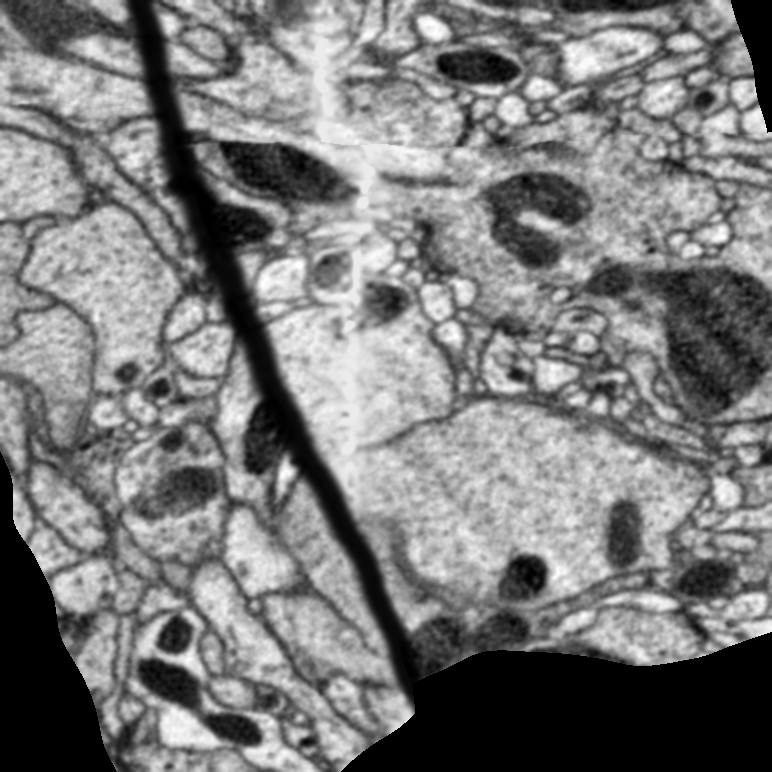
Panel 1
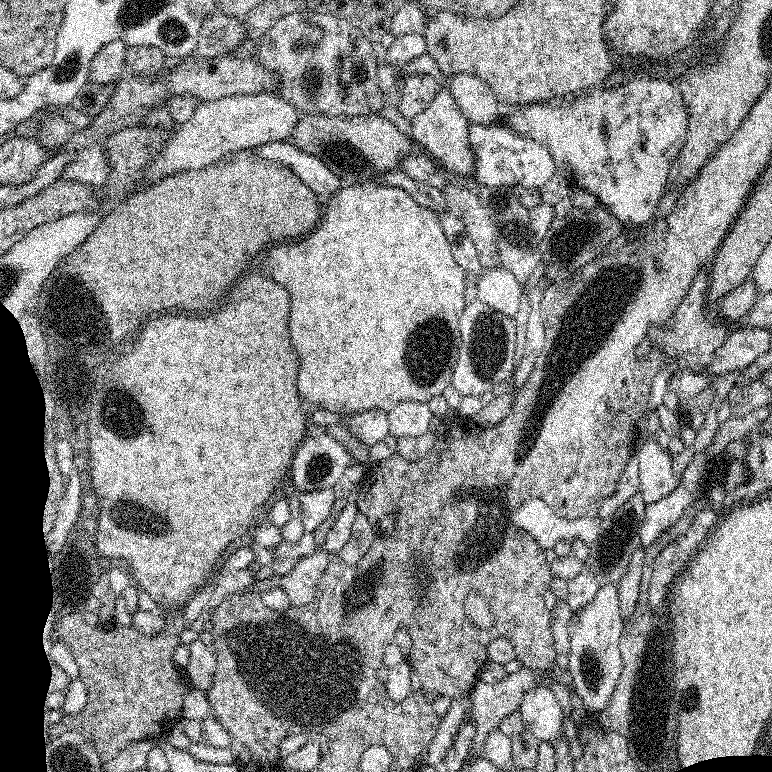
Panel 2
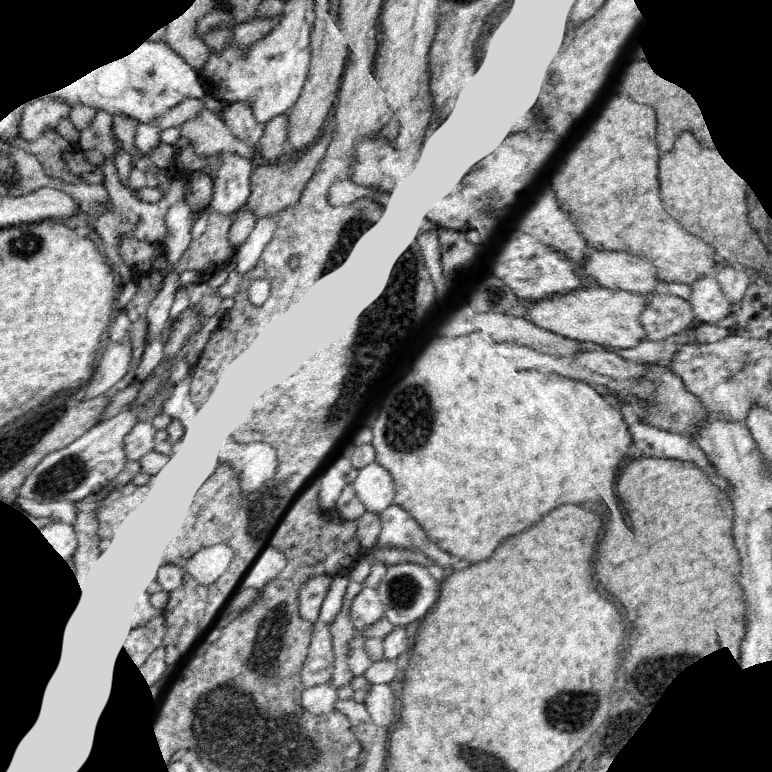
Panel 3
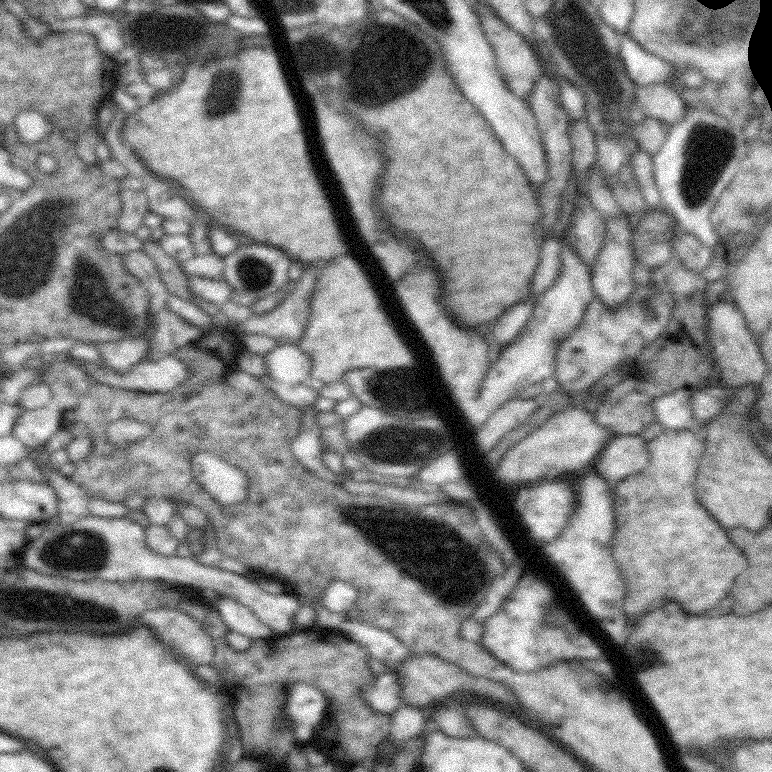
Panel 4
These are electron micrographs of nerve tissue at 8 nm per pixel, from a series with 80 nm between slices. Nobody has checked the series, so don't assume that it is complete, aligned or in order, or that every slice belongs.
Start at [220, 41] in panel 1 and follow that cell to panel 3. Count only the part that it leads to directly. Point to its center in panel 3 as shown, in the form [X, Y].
[271, 146]

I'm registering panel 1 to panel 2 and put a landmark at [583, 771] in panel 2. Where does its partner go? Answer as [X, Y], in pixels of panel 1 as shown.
[713, 37]

